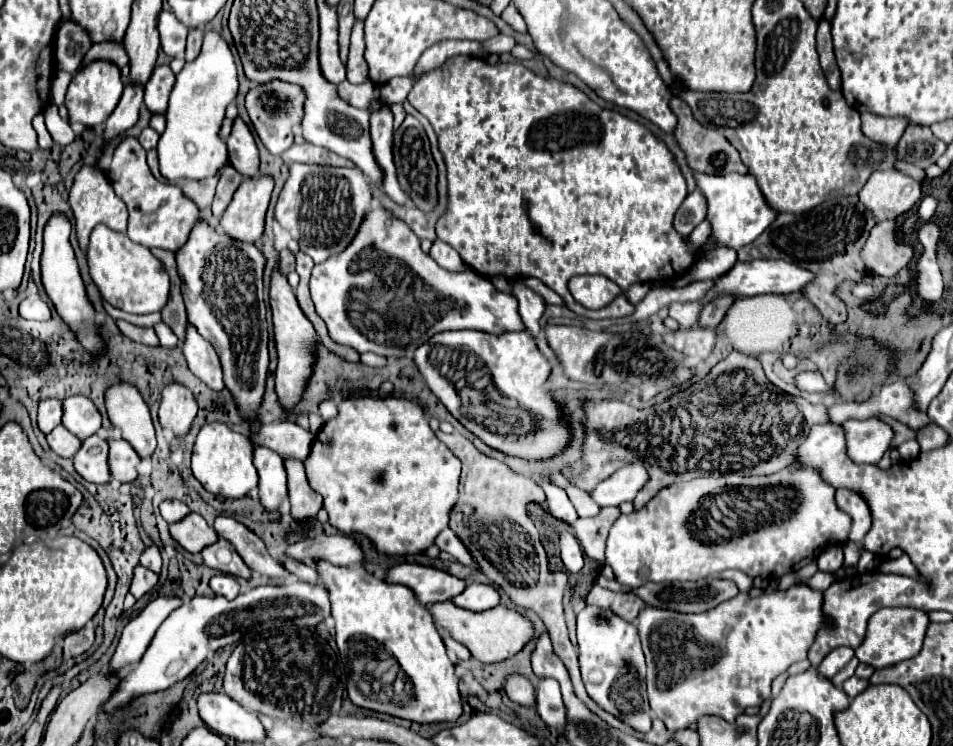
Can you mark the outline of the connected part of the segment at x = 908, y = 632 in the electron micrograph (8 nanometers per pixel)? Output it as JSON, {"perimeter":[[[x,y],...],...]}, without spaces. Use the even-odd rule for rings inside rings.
{"perimeter":[[[884,608],[878,610],[868,622],[868,634],[860,648],[856,648],[856,658],[874,668],[888,668],[898,662],[914,658],[922,650],[924,634],[928,628],[928,614],[912,608]]]}

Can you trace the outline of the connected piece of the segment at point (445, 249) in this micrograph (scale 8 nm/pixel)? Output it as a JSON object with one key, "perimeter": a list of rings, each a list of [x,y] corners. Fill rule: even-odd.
{"perimeter":[[[434,240],[432,248],[430,248],[430,256],[446,270],[464,270],[466,268],[460,254],[442,240]]]}

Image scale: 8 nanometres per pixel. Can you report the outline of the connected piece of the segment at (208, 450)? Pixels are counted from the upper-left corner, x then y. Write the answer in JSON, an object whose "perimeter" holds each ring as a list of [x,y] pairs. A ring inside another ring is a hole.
{"perimeter":[[[212,422],[202,426],[196,436],[194,452],[192,452],[192,472],[196,480],[212,494],[220,494],[226,498],[242,498],[252,488],[258,486],[258,474],[252,464],[254,444],[248,436],[232,432],[226,424]]]}

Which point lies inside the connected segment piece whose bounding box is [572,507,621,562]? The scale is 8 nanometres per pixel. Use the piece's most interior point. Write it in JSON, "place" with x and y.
{"place":[591,532]}

